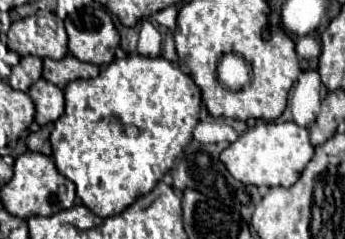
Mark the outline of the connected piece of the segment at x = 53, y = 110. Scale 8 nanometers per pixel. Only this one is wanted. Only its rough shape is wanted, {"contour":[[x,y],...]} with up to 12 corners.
{"contour":[[40,78],[28,94],[40,126],[64,114],[64,92]]}

